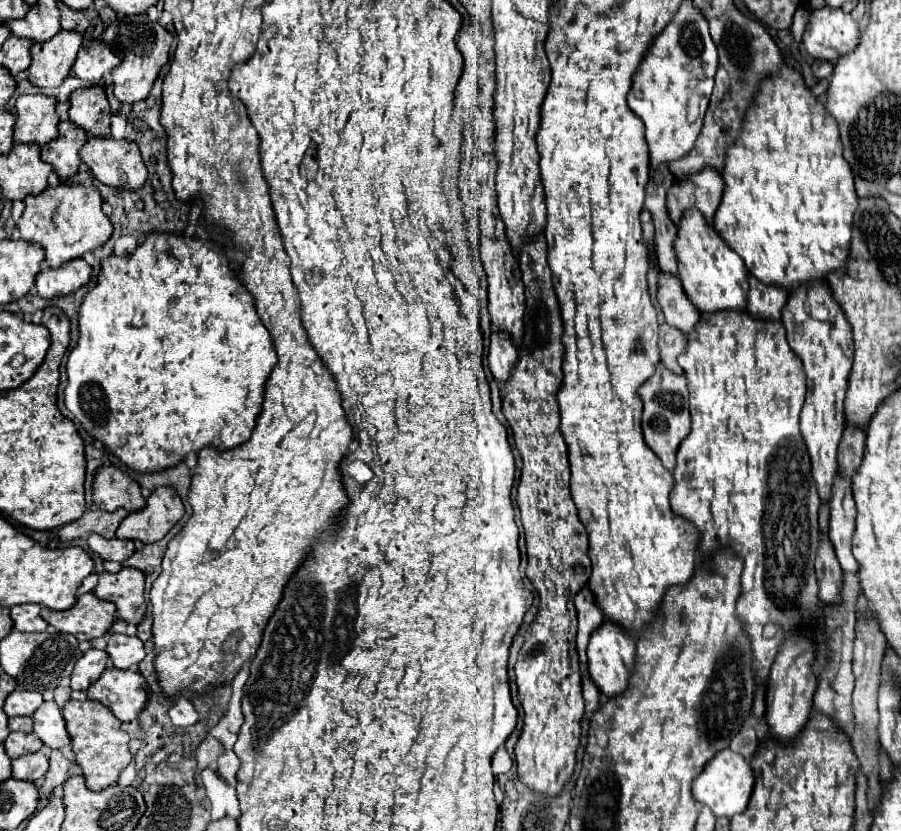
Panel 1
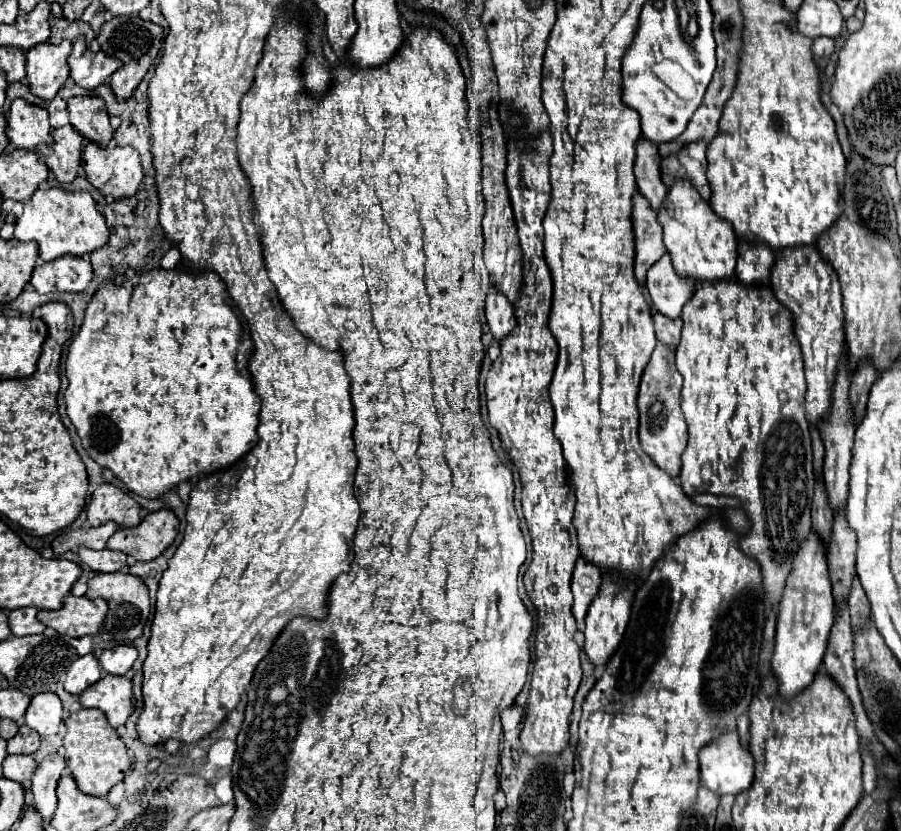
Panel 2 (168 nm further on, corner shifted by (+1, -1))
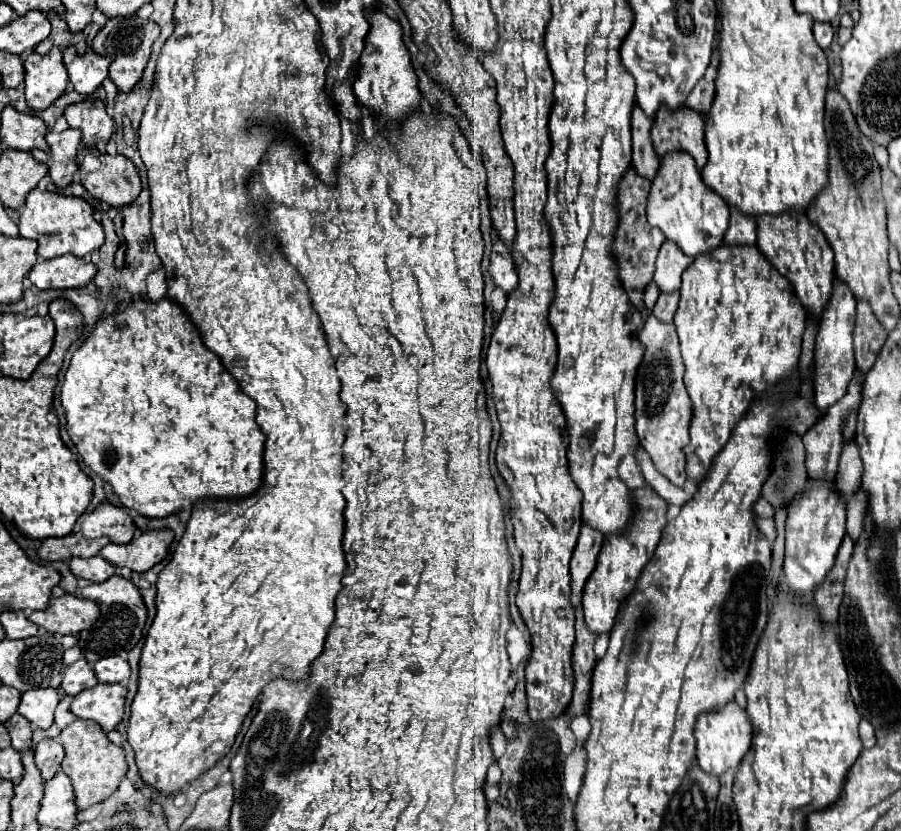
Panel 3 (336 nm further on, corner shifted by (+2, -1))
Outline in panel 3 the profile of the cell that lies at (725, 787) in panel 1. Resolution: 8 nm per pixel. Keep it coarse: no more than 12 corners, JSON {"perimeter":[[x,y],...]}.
{"perimeter":[[734,701],[696,721],[698,765],[738,769],[752,727]]}

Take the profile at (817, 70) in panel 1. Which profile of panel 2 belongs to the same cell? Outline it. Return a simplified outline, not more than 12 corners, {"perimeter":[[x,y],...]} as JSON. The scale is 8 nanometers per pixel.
{"perimeter":[[829,37],[813,41],[815,57],[829,57],[835,49],[835,41]]}

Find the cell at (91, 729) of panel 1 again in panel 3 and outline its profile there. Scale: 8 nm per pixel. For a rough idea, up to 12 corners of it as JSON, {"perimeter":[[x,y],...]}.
{"perimeter":[[96,721],[60,733],[62,771],[78,809],[108,799],[126,775],[124,749]]}

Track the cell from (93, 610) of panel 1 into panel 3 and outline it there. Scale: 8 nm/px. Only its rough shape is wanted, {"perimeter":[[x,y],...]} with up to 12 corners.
{"perimeter":[[70,593],[28,615],[54,635],[92,629],[100,607]]}

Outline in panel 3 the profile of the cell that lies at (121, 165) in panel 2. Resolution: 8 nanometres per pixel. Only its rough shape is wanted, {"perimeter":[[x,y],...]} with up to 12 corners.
{"perimeter":[[92,151],[80,183],[122,207],[140,195],[140,175],[124,155]]}

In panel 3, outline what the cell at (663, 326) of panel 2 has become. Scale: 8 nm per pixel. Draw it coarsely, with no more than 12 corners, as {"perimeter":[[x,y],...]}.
{"perimeter":[[660,293],[652,315],[664,323],[674,321],[678,293]]}

